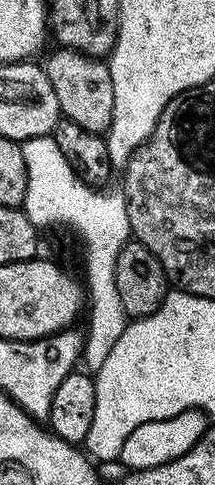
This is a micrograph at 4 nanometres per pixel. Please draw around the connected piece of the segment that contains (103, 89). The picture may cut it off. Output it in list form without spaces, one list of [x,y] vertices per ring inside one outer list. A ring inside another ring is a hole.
[[[66,46],[58,49],[45,63],[45,71],[57,94],[60,113],[89,132],[106,133],[113,118],[113,78],[106,63],[82,50]]]

